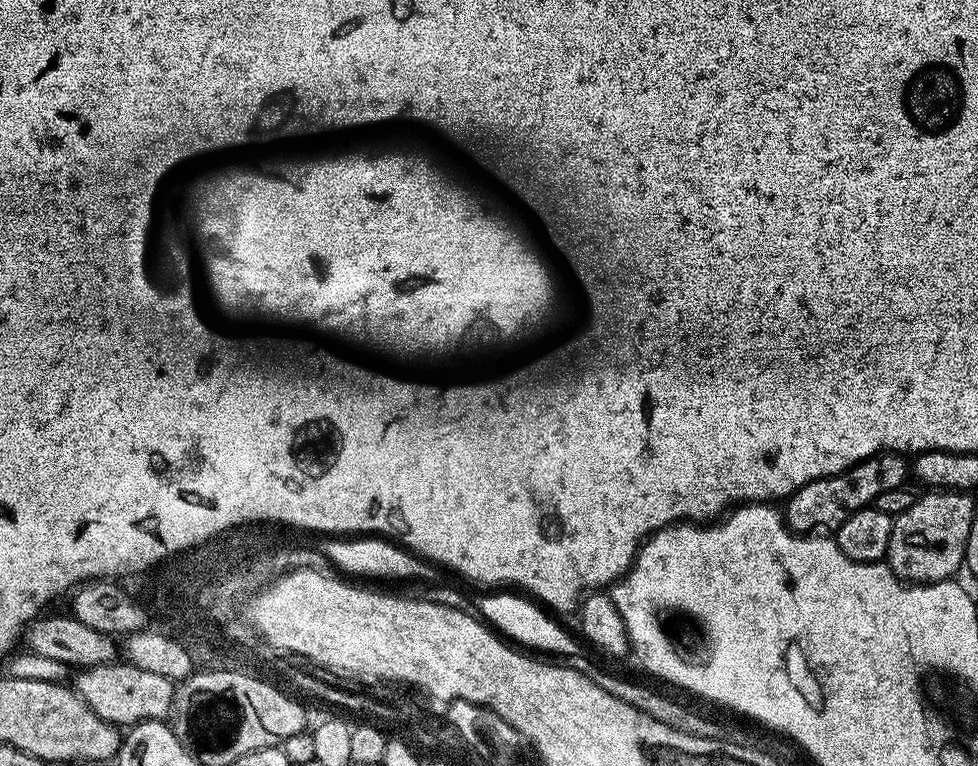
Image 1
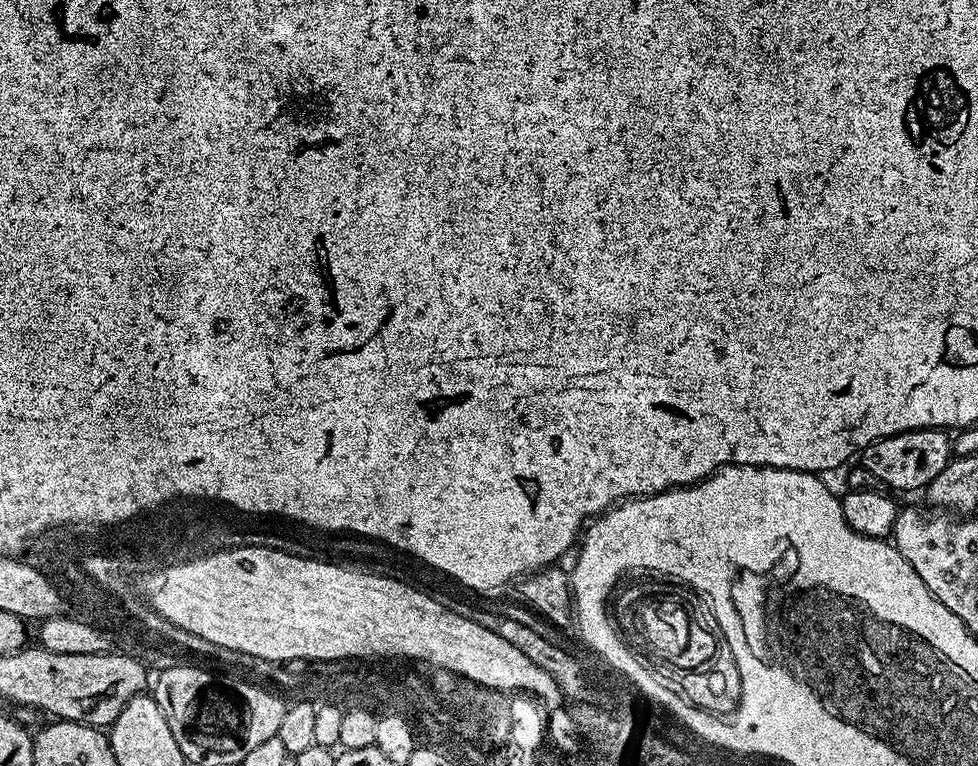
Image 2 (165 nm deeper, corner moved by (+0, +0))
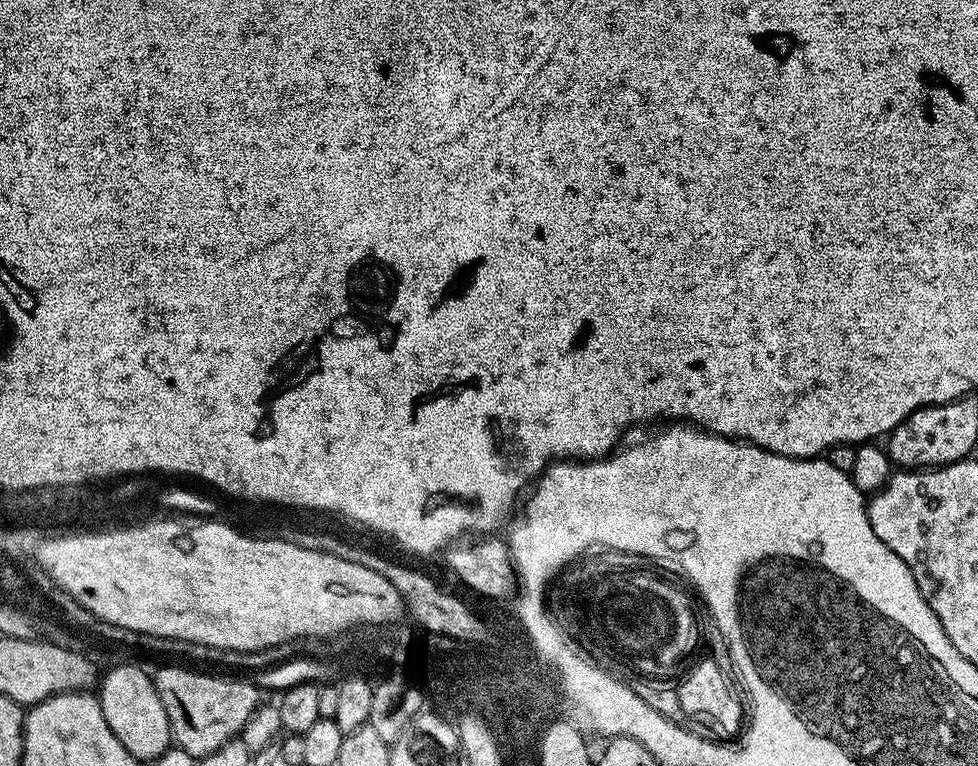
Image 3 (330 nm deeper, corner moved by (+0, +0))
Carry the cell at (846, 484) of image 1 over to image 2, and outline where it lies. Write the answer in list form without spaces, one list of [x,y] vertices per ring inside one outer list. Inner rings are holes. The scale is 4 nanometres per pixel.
[[[909,428],[906,432],[899,432],[893,436],[887,436],[881,440],[875,440],[875,442],[870,445],[870,447],[863,453],[862,460],[870,471],[874,472],[875,477],[880,478],[884,483],[885,489],[893,490],[892,488],[897,488],[900,492],[916,492],[919,490],[927,489],[930,482],[934,482],[934,478],[938,478],[938,474],[942,474],[942,470],[946,470],[949,460],[953,459],[954,456],[954,444],[950,439],[949,433],[942,428]]]

